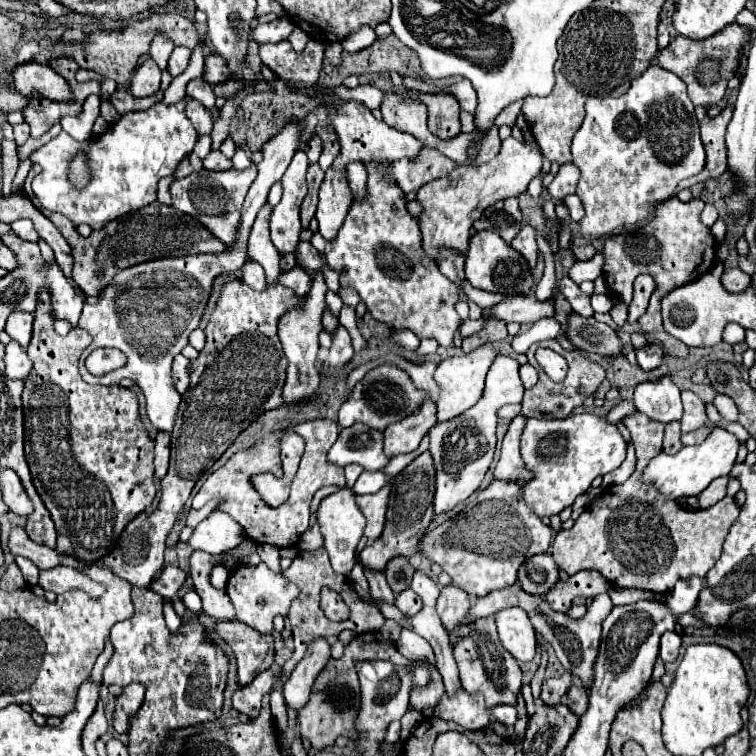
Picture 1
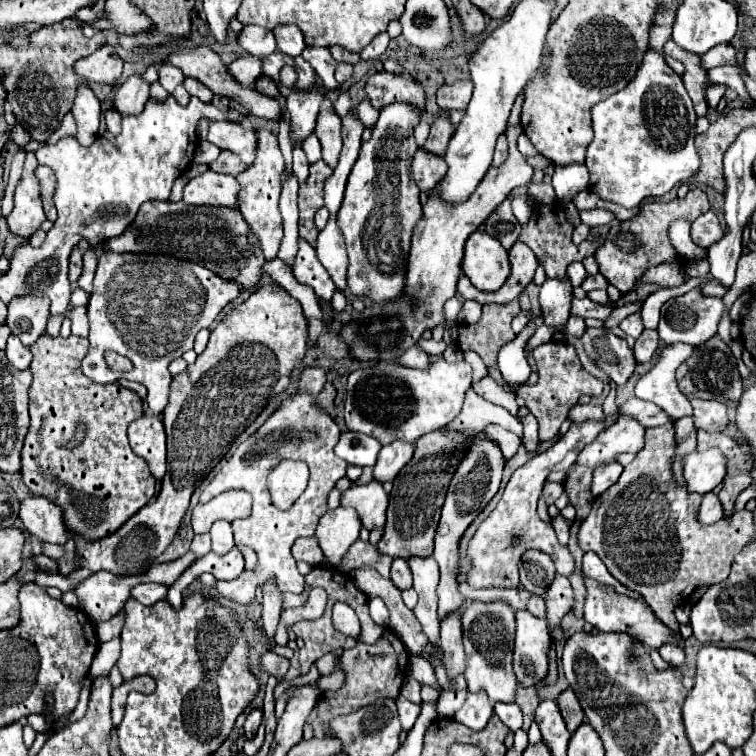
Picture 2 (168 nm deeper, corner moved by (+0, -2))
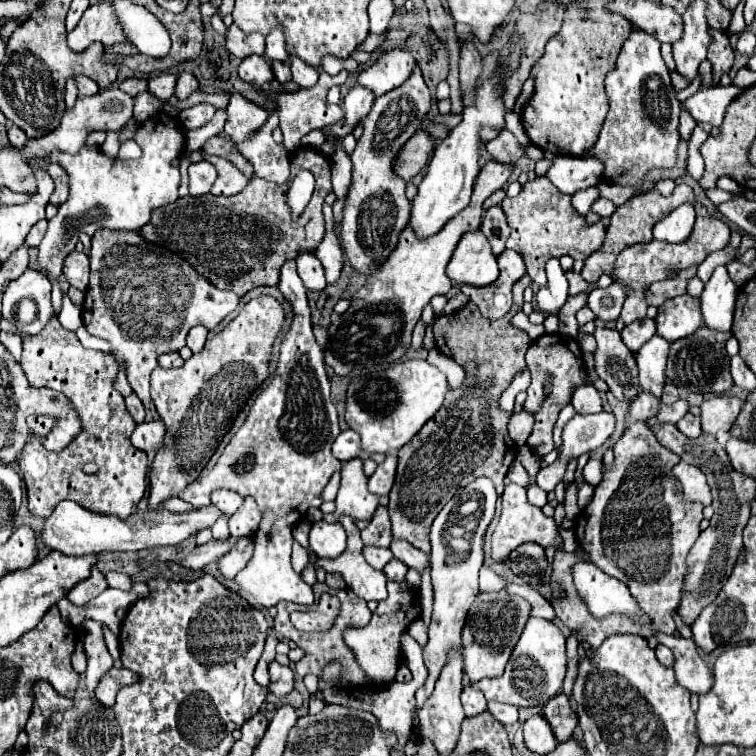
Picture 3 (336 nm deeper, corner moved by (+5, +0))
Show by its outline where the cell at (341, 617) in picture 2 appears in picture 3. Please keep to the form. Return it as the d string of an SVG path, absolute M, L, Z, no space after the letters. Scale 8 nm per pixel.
M406 580L402 582L388 582L388 598L380 602L380 608L376 608L376 612L372 614L372 620L368 626L352 630L348 636L346 630L346 644L352 648L352 652L356 654L356 660L360 664L362 670L366 670L366 674L370 676L372 682L384 684L384 682L392 682L396 676L396 666L398 666L398 656L400 656L400 636L402 632L406 632L406 628L420 618L420 598L418 598L418 590L412 590L408 586Z

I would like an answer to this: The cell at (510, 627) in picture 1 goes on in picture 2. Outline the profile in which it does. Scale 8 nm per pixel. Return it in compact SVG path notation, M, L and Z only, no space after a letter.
M527 610L515 612L515 648L513 648L513 670L521 684L537 686L547 674L547 650L551 634L543 618L535 618Z

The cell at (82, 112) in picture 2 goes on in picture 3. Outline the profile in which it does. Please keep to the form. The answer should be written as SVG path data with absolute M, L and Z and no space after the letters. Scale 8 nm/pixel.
M78 76L78 94L94 96L98 92L98 84L86 76Z

